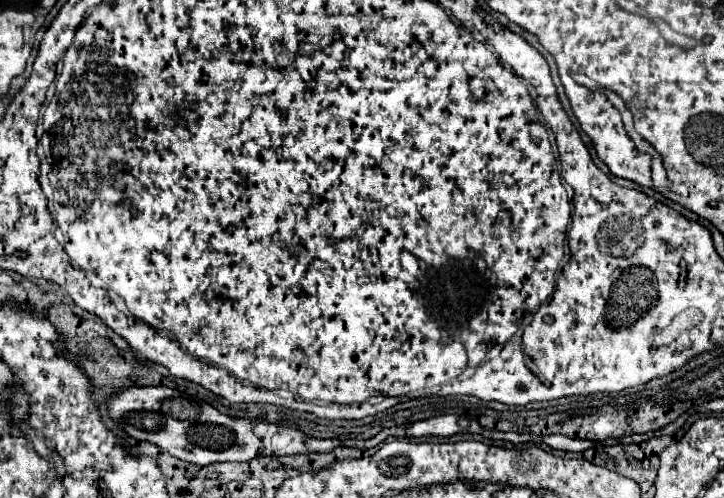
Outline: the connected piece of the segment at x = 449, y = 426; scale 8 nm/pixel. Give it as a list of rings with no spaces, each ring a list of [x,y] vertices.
[[[439,415],[425,421],[417,421],[409,427],[405,427],[407,437],[451,437],[455,433],[461,433],[463,429],[457,425],[457,415]]]

